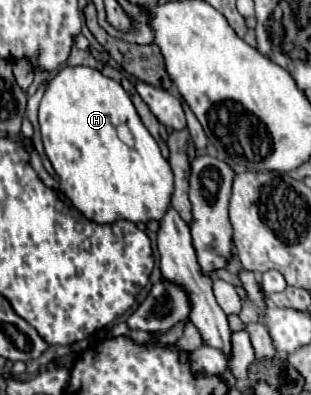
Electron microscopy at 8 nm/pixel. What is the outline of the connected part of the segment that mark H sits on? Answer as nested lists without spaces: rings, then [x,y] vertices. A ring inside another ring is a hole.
[[[65,66],[45,90],[39,106],[39,126],[45,154],[59,176],[59,188],[85,218],[97,224],[109,224],[119,218],[145,224],[149,220],[161,220],[165,216],[167,208],[171,206],[173,172],[169,168],[169,162],[161,156],[157,142],[135,112],[129,94],[119,82],[103,76],[99,70],[89,66]],[[119,124],[127,124],[127,128],[131,130],[135,140],[133,148],[119,140]]]

